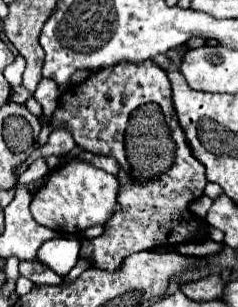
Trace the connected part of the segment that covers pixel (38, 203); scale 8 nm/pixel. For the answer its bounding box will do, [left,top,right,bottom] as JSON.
[30,159,118,235]

